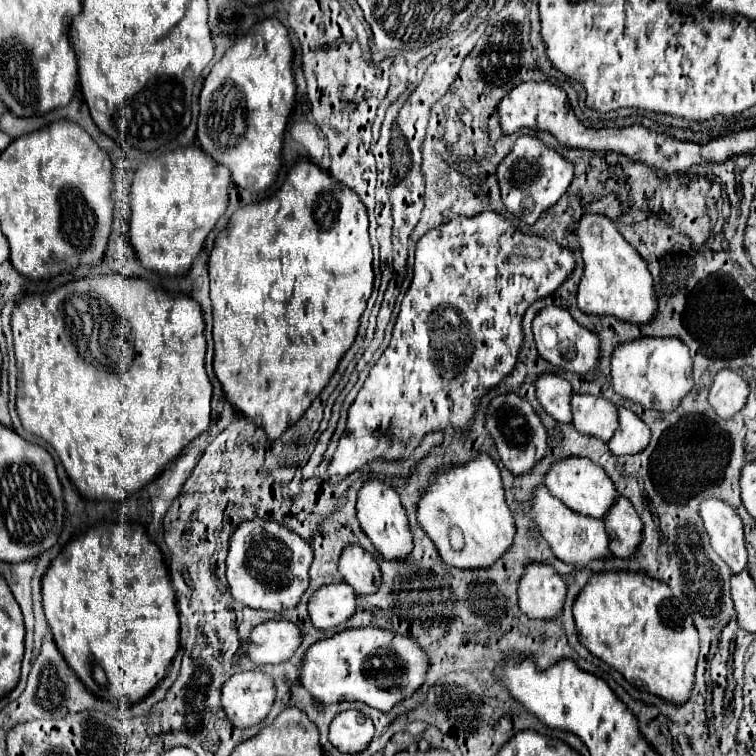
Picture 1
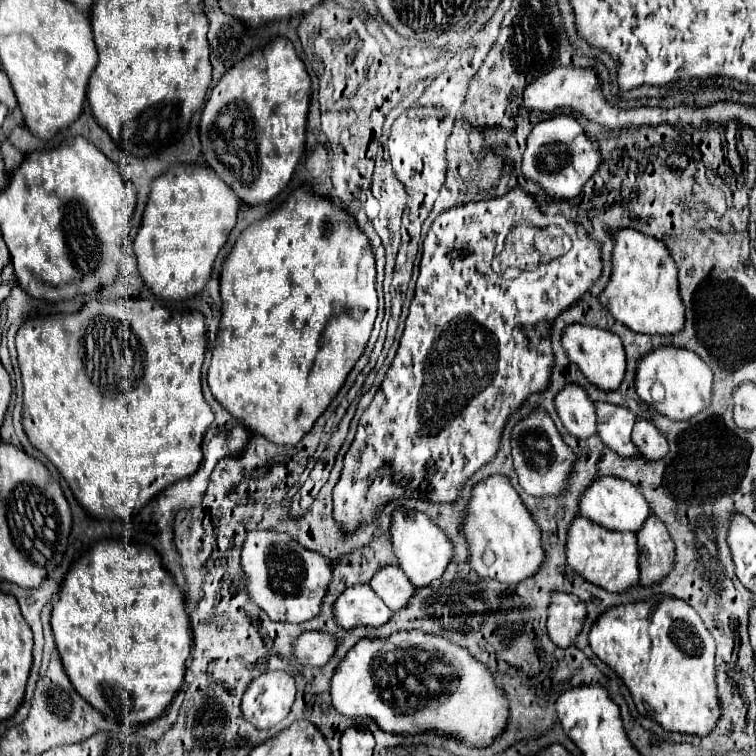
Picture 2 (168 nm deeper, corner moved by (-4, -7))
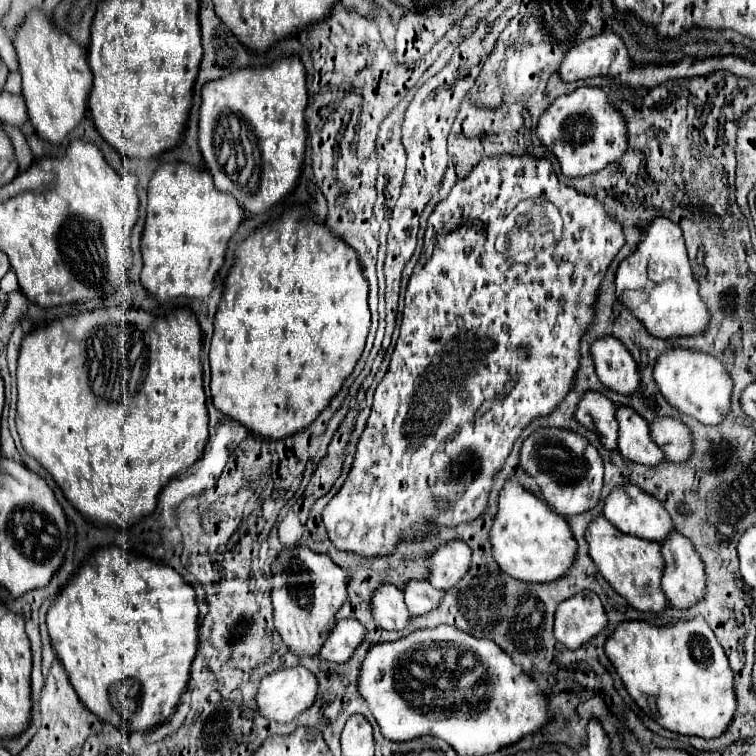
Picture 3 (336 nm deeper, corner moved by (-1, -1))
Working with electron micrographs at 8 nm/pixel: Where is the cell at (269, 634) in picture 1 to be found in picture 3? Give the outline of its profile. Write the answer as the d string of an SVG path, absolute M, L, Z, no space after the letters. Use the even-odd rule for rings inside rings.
M340 619L334 623L332 631L324 639L320 647L320 659L328 659L334 663L346 663L354 649L364 639L364 627L356 619Z

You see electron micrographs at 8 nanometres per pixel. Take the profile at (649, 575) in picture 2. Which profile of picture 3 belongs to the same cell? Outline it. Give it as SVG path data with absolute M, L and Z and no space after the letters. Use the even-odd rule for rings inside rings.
M672 531L664 541L660 541L660 551L664 557L662 571L662 591L676 607L688 607L702 599L704 595L704 565L696 551L684 535Z

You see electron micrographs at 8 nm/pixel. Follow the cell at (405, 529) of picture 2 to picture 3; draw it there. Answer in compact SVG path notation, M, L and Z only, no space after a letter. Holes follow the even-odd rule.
M460 539L440 543L426 557L426 567L428 567L428 579L426 581L436 589L448 589L460 577L464 577L464 571L468 571L470 547Z

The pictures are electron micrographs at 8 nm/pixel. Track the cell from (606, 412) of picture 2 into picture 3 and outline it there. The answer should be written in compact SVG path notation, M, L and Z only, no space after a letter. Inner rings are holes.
M618 403L616 405L618 421L618 451L624 459L642 465L656 465L664 461L664 453L650 439L648 423L632 407Z

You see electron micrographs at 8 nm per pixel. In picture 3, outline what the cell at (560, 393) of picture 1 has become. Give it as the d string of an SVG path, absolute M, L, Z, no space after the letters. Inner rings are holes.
M586 391L576 407L576 419L580 425L600 437L606 449L616 449L616 419L614 403L596 391Z

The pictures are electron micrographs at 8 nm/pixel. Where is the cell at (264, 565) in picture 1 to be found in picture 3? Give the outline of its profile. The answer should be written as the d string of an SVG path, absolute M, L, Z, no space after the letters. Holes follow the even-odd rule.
M298 545L278 553L270 579L276 631L296 655L318 655L318 649L334 623L334 613L346 599L348 573L328 555Z

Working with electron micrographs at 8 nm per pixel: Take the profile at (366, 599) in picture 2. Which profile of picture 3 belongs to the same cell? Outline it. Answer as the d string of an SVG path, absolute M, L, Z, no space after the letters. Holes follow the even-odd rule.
M382 583L380 587L376 587L370 595L368 605L376 625L380 625L382 629L404 629L406 621L410 619L400 589L390 583Z

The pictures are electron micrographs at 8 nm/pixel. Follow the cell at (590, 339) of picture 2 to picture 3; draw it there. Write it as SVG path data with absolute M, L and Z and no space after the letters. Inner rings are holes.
M604 335L596 341L592 341L590 345L590 355L592 355L592 361L594 361L594 369L596 369L596 375L598 379L612 391L618 391L618 393L630 393L638 389L640 385L640 375L636 373L636 361L632 359L630 351L624 347L624 343L620 343L620 339L616 339L614 335Z

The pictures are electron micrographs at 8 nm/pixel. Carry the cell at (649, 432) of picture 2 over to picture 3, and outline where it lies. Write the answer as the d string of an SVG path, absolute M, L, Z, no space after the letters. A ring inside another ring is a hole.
M658 417L650 423L650 437L662 449L668 461L684 461L688 459L690 447L690 431L682 421L672 417Z

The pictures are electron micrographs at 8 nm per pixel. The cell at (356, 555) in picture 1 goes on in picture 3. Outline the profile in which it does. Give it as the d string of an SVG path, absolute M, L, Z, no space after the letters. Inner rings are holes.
M406 581L402 587L404 603L412 615L422 615L438 605L444 591L434 589L428 581Z

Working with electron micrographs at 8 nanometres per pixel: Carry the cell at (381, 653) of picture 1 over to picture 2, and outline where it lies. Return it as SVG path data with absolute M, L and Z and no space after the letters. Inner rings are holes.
M399 631L387 639L361 639L333 675L331 697L339 713L347 717L371 717L387 733L405 737L435 733L463 741L469 747L489 747L509 721L509 701L487 665L471 657L461 645L423 631Z

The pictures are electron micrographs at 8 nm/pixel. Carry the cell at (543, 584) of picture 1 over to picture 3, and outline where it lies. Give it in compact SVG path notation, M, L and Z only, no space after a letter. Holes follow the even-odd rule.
M582 591L562 601L554 617L554 637L568 649L578 649L604 629L608 617L594 591Z

